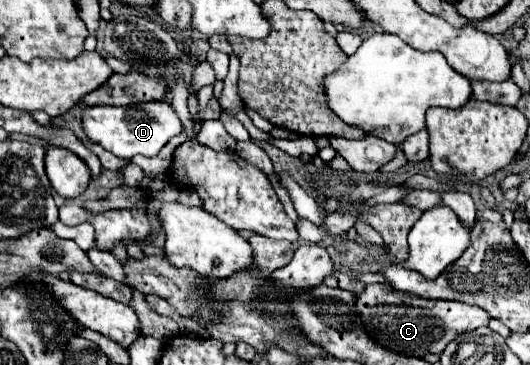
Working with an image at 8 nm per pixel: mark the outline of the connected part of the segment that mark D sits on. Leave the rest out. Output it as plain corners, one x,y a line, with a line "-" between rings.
139,103
129,107
95,105
85,107
83,111
83,131
89,141
101,145
121,159
131,159
139,153
145,157
153,157
171,137
179,135
181,129
183,125
169,103

